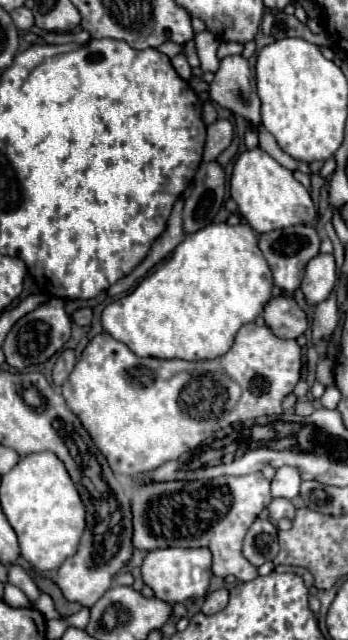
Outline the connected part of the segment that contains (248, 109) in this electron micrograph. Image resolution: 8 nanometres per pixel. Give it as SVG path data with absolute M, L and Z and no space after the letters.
M231 55L221 59L209 93L201 95L203 101L209 101L209 97L221 107L243 115L255 127L261 121L255 75L249 69L249 61L243 55Z

